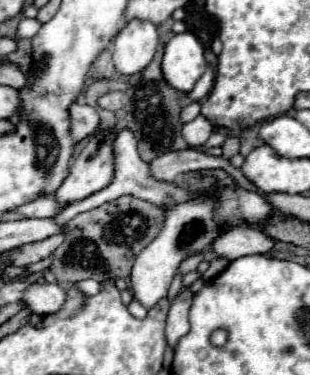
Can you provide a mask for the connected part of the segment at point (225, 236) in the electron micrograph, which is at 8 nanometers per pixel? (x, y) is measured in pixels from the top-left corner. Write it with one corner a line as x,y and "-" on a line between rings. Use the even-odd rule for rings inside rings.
232,225
232,227
220,229
218,237
212,243
212,249
220,257
234,261
244,255
266,253
272,249
272,243
274,241
264,233
258,233
258,229
252,229
248,225

